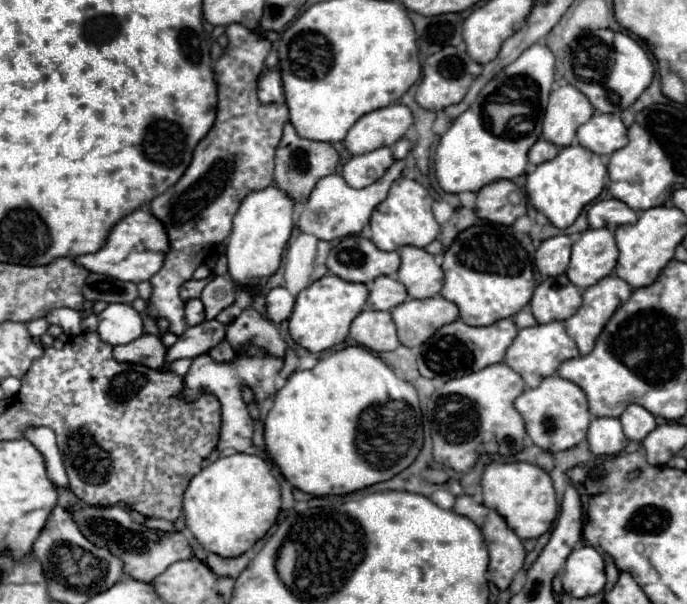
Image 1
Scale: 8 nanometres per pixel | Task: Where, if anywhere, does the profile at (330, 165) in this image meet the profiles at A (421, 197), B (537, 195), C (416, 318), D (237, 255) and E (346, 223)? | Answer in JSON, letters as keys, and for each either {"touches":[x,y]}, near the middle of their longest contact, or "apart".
{"A":"apart","B":"apart","C":"apart","D":{"touches":[286,194]},"E":{"touches":[316,184]}}

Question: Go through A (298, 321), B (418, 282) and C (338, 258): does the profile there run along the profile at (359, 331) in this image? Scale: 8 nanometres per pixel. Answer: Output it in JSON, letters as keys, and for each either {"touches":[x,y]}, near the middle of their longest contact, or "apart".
{"A":{"touches":[352,322]},"B":"apart","C":"apart"}

